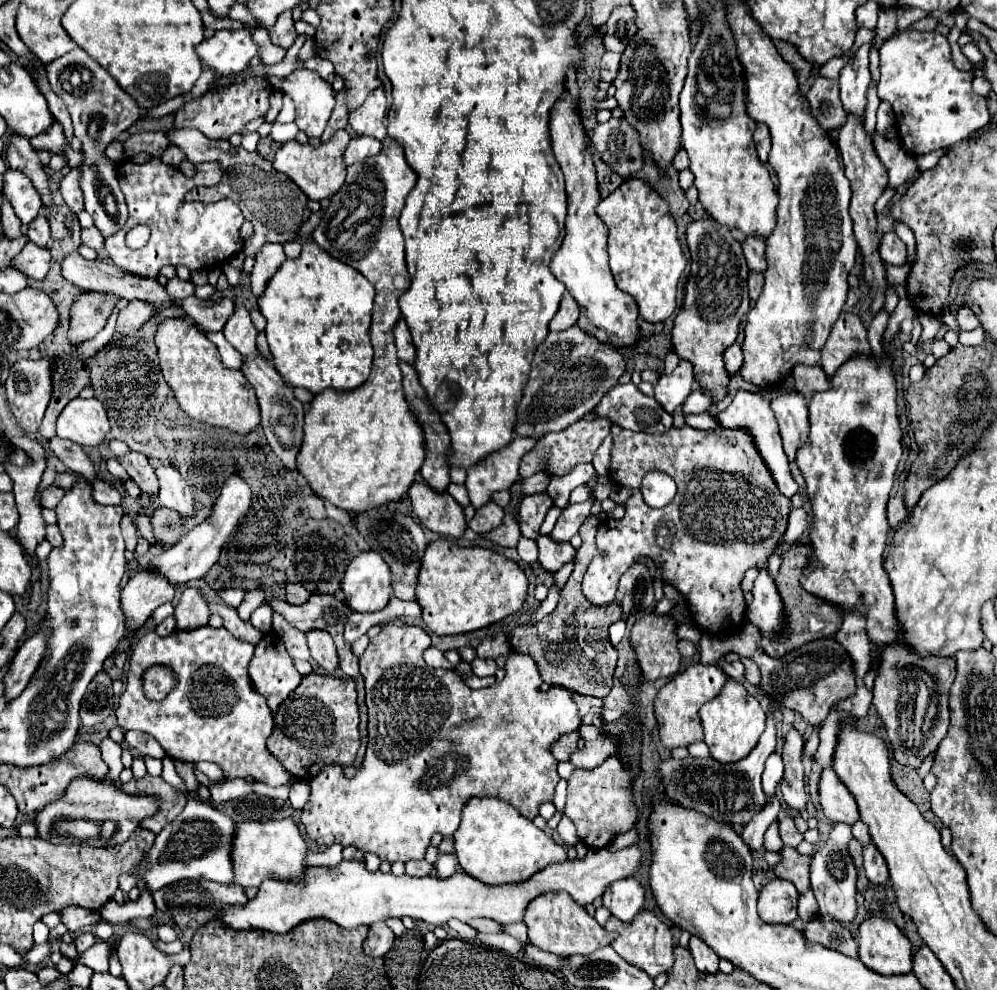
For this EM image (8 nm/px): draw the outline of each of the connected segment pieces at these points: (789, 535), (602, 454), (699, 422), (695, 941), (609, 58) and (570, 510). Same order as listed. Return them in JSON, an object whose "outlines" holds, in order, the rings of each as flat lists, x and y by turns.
{"outlines":[[[800,507,800,509,794,509,790,513,790,519,788,519,788,527,786,527,786,533,784,533,784,541,786,543,792,543,796,541,804,531,808,529,808,517,806,517,806,511]],[[608,435,608,437,604,439,604,443,598,447,596,457,594,457,594,461,592,461,598,475,608,473,608,467,610,467,610,449,612,449,612,437]],[[710,407,706,413,684,415,685,422,694,429,716,429,720,427,720,423,712,413,714,413,714,407]],[[700,937,690,939,690,953,694,957,698,971,702,971,702,973,716,973,718,971,718,955]],[[606,51,606,55,602,57,602,63,600,63,602,81,612,83,616,79,616,75,618,75,618,67,620,67,620,55,612,53,612,51]],[[592,477,592,479,586,483,586,487,590,489,590,499,588,499,586,503,568,505,568,507,562,509,562,513,560,513,558,521,556,521,556,527,554,527,552,533,550,533,550,537,554,537,558,543,570,541,570,539,578,533,578,529,580,529,580,525,584,523,584,519,590,515,592,503,596,501,596,497,594,497,596,481,598,481,598,477]]]}

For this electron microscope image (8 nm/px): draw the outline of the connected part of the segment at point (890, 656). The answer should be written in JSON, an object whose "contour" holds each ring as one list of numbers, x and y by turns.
{"contour":[[902,643,882,647,882,663,872,689,872,705,886,727,894,759,904,767,918,769,922,761,936,751,948,731,948,691,956,675,956,667,952,667,952,663,952,659,938,657,922,659]]}

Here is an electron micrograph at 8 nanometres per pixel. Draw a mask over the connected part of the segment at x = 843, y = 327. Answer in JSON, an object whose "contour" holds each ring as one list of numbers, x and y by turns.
{"contour":[[840,313,834,329,822,349,822,369,826,375,834,375,848,359,856,355,870,355,870,345,866,339,866,329,858,315,854,313]]}

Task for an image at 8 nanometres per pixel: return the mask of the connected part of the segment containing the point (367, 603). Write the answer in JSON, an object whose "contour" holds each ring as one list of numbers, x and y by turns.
{"contour":[[364,551,348,565,340,589,352,611,380,611,392,597,390,569,376,551]]}

